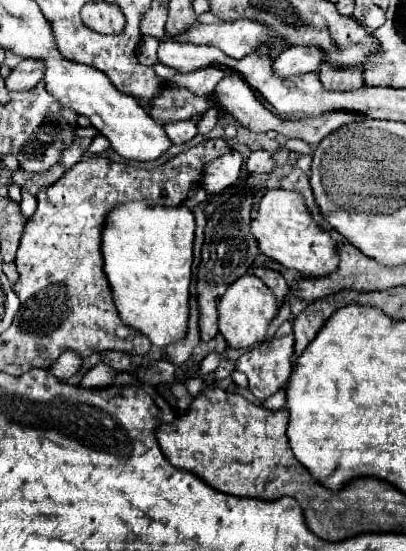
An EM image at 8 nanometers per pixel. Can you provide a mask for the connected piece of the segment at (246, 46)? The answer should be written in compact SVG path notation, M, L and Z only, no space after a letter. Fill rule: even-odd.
M238 20L232 24L226 24L226 22L196 24L186 28L186 32L180 32L178 36L170 36L170 40L180 44L216 46L230 58L242 58L250 54L258 44L264 44L264 42L270 42L270 46L274 48L272 50L274 56L288 46L288 44L282 44L280 40L270 38L270 32L252 20Z

